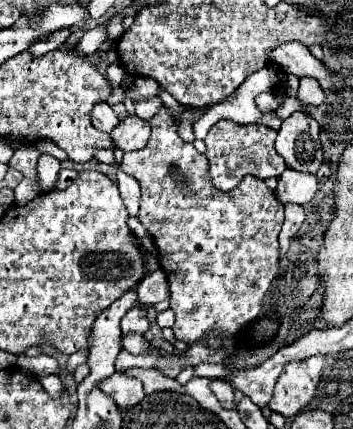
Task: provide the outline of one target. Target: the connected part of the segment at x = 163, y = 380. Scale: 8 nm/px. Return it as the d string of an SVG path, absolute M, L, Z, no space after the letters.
M133 367L133 369L127 369L123 373L129 375L129 377L141 379L143 385L145 385L145 393L153 393L153 391L177 391L177 393L185 393L185 389L175 379L163 375L163 371L157 369L157 367L147 367L147 369Z

